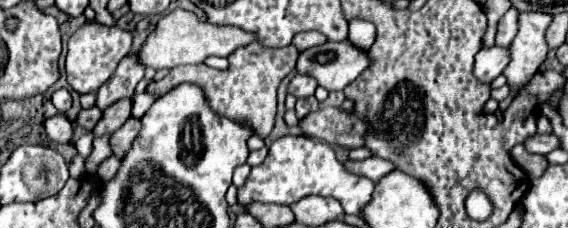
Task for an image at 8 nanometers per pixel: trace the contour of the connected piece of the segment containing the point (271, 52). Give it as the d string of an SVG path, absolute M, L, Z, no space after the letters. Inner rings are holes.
M250 42L242 48L236 48L230 56L228 62L230 66L226 70L216 70L208 68L206 64L196 64L196 66L180 66L172 68L168 76L164 76L158 82L152 82L146 92L154 96L164 96L172 88L190 82L190 84L200 84L208 106L224 118L236 120L238 124L246 124L252 128L252 132L260 138L266 138L272 128L274 128L274 116L276 116L276 90L282 78L294 70L298 58L298 50L290 44L284 48L260 48L256 42Z

